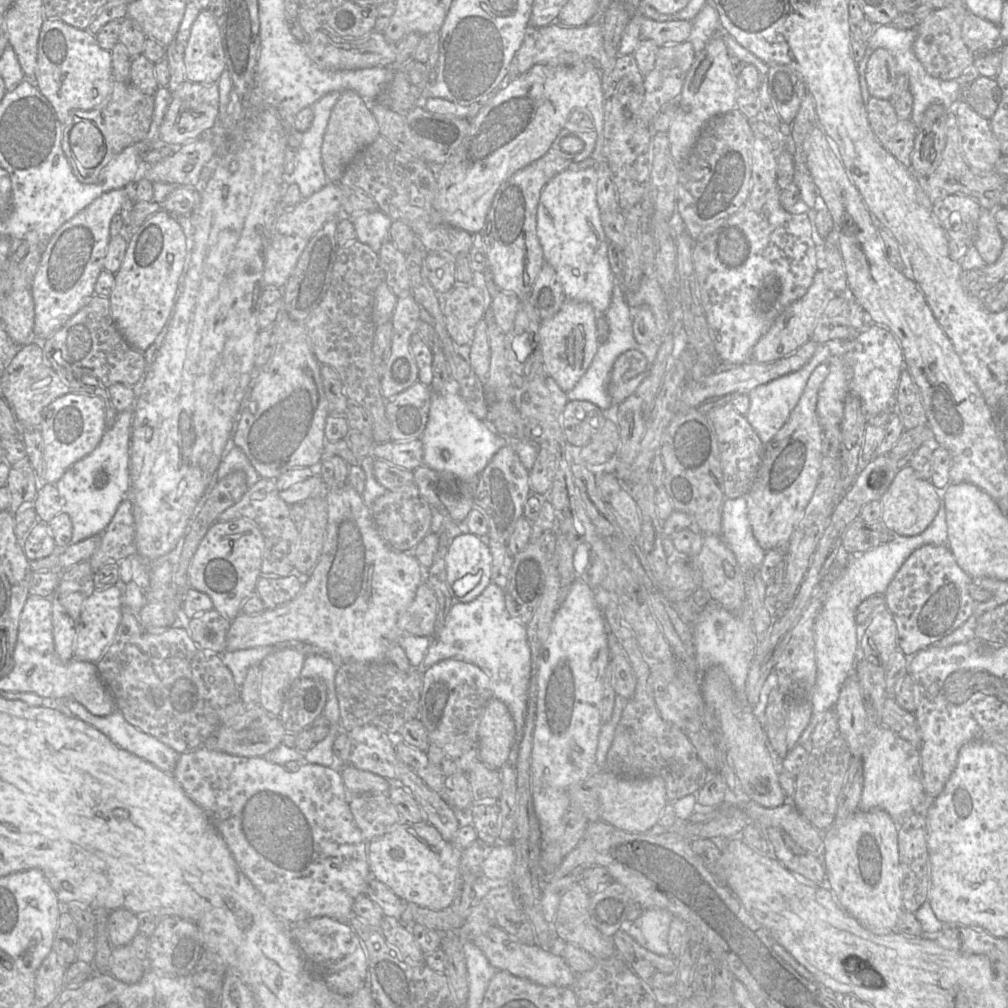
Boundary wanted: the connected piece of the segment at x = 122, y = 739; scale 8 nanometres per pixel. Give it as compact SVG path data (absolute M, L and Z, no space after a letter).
M68 700L66 706L73 714L72 718L90 724L120 748L150 762L163 772L173 773L180 754L127 722L119 710L106 716L96 716L75 700Z

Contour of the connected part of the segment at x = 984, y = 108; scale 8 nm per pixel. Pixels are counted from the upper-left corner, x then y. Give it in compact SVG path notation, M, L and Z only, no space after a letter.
M979 75L974 81L961 85L960 99L990 120L1000 103L1001 90L995 78Z

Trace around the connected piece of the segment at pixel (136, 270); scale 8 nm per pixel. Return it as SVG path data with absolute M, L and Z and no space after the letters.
M158 210L129 238L109 296L112 317L127 342L144 352L155 342L173 307L186 257L186 237L175 216Z

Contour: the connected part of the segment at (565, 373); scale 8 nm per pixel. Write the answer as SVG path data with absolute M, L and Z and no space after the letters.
M565 300L559 311L540 321L539 340L543 365L557 385L569 392L590 366L598 349L596 318L599 314L587 302Z

